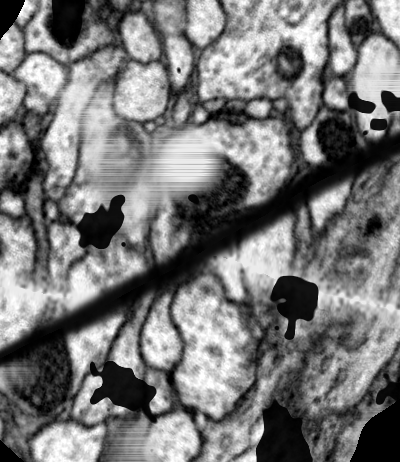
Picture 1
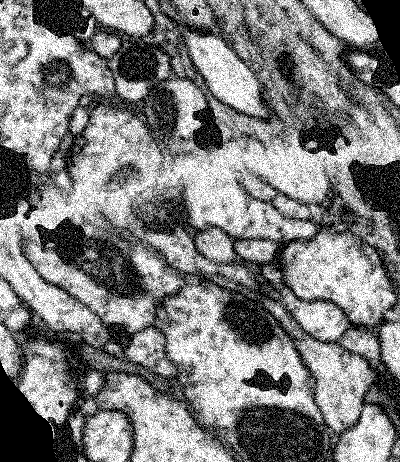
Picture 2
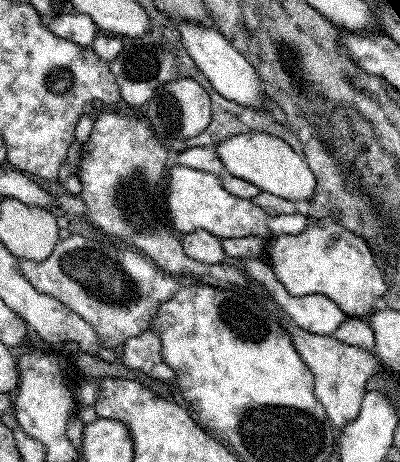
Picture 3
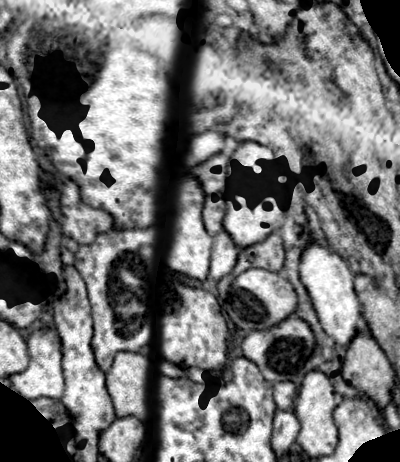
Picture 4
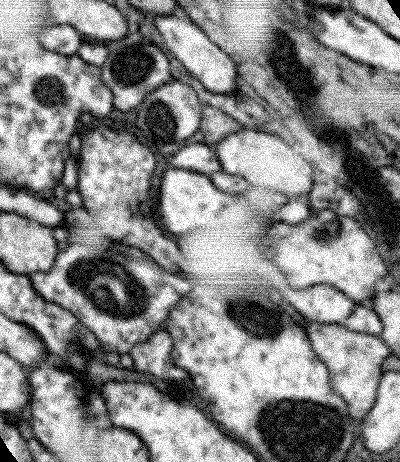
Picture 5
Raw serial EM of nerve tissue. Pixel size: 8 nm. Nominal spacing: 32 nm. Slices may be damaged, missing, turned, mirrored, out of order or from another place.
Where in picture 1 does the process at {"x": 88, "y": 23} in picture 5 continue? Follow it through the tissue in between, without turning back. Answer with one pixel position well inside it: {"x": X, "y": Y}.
{"x": 378, "y": 58}

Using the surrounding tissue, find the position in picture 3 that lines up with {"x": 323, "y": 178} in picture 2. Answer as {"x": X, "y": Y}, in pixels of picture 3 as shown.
{"x": 308, "y": 175}

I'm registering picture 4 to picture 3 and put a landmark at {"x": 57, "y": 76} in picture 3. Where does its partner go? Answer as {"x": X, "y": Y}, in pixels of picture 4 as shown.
{"x": 237, "y": 424}

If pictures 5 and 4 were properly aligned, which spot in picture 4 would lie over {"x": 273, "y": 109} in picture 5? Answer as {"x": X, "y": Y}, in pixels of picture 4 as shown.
{"x": 312, "y": 208}

